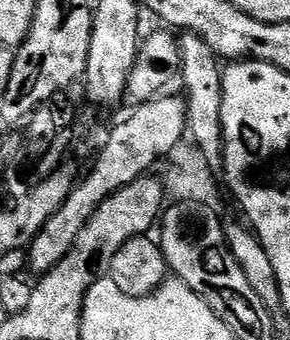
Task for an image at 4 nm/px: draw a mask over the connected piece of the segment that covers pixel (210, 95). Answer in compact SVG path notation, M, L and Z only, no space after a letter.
M182 33L179 38L181 48L181 73L184 86L183 97L187 108L187 134L202 149L207 164L217 168L222 165L223 156L223 73L222 63L215 52L199 34Z

